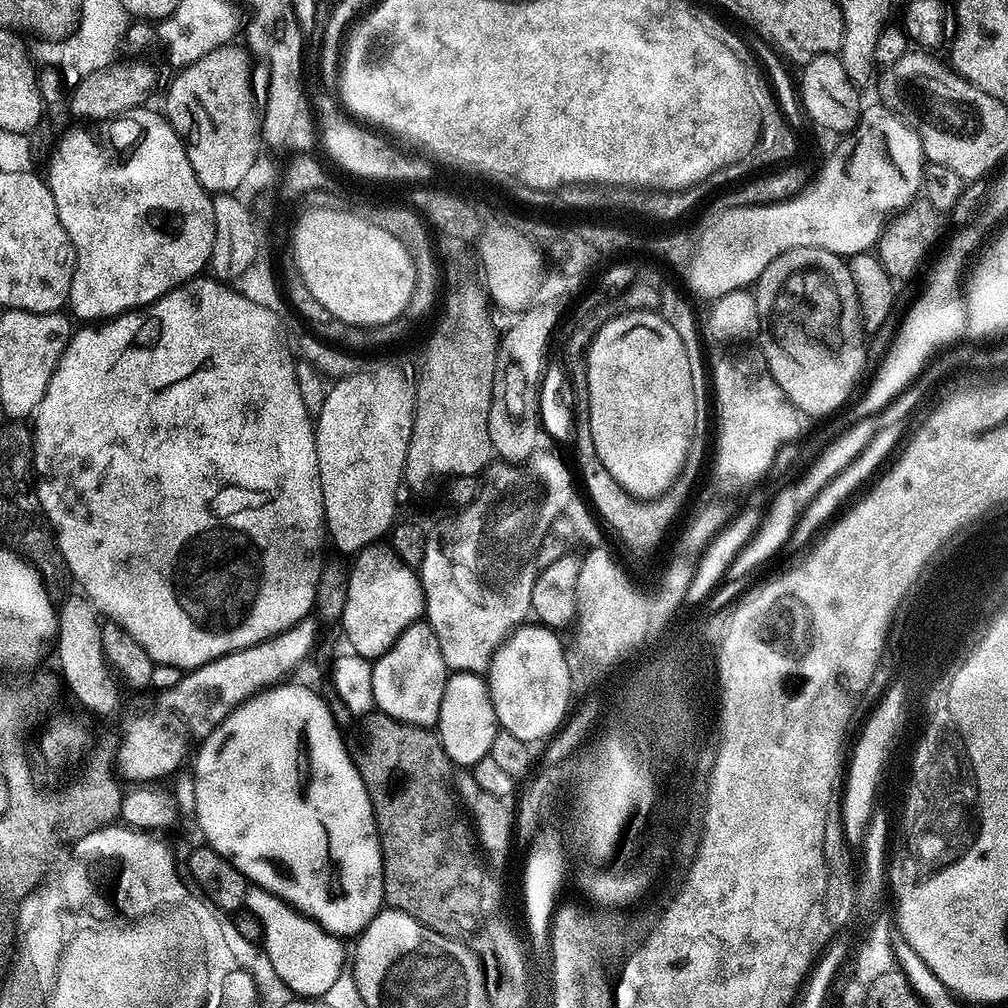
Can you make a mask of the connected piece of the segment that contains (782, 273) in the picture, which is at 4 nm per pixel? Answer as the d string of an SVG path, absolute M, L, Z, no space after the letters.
M817 248L786 250L778 254L766 270L762 270L754 285L754 295L760 327L758 350L766 362L768 373L784 391L784 397L805 417L828 418L839 413L849 403L848 395L855 390L856 379L863 374L864 363L868 360L864 353L865 337L854 315L854 293L847 263L832 252Z

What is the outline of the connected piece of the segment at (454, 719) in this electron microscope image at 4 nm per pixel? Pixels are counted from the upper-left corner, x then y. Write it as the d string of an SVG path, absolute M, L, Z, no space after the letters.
M452 672L442 694L442 706L434 728L453 765L471 766L489 755L498 725L487 679L474 672Z

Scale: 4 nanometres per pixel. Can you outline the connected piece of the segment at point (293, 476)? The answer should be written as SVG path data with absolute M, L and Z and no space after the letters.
M197 278L189 280L186 286L175 288L167 292L155 303L148 305L144 311L133 310L103 323L101 326L80 326L72 333L72 341L64 351L63 358L51 378L51 384L37 406L34 413L34 427L40 431L40 472L44 476L44 488L40 488L40 496L44 496L44 508L56 520L60 544L64 544L64 556L68 556L71 564L71 579L81 584L83 595L95 605L101 613L106 612L107 617L118 621L132 637L139 642L146 654L150 654L153 665L165 664L181 670L201 668L204 664L214 662L231 652L254 646L258 642L268 640L279 632L284 632L290 626L303 620L316 608L316 591L319 590L322 577L320 567L324 564L324 552L320 547L326 544L326 525L324 523L324 503L322 502L322 486L320 485L320 471L318 470L318 450L316 449L316 429L313 417L310 415L306 402L302 402L302 390L298 390L296 377L296 364L288 357L284 344L280 341L280 328L276 325L276 316L271 307L259 304L246 298L239 290L228 290L225 283L215 279Z

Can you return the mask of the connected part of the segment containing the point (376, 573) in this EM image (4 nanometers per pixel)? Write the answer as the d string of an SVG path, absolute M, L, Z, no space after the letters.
M377 542L366 546L360 552L355 553L352 569L348 572L348 584L344 594L344 610L339 613L338 620L344 627L344 636L353 653L357 656L365 656L366 659L375 662L379 656L386 654L390 646L411 624L417 623L424 616L424 588L420 584L417 569L406 566L398 554L392 549L391 543Z

